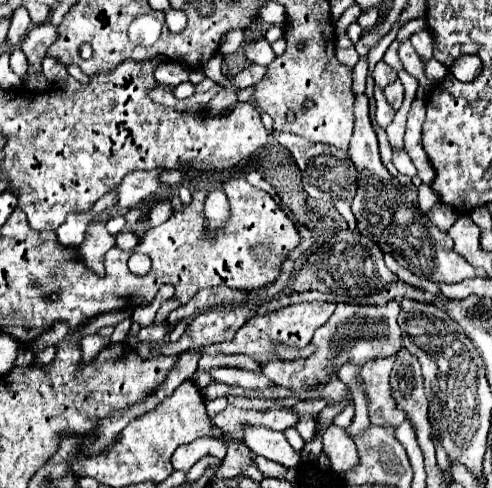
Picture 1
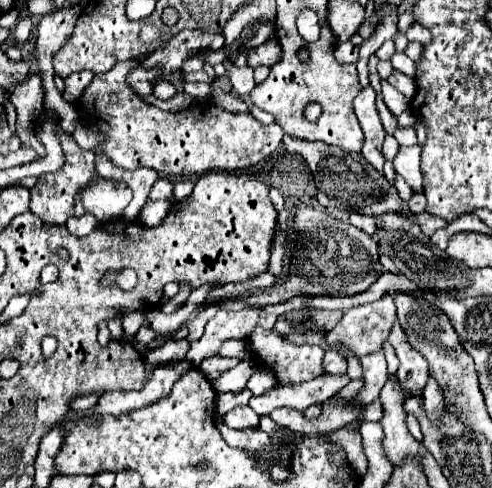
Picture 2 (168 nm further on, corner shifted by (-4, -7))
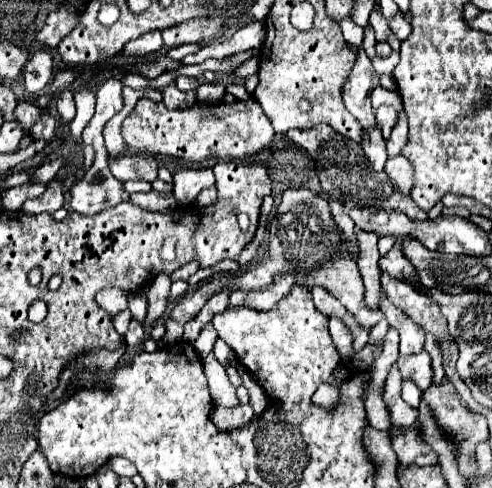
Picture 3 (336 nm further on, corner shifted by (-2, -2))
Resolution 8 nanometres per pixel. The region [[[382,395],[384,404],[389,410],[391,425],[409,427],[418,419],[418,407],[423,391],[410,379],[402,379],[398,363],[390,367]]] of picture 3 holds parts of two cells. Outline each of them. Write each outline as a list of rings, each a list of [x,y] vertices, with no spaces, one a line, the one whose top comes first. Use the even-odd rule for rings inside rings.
[[[395,363],[390,367],[386,377],[382,399],[389,410],[391,425],[409,427],[417,421],[419,412],[417,408],[408,405],[401,398],[402,382],[402,373],[400,373],[398,363]]]
[[[403,379],[401,385],[401,398],[404,402],[418,409],[422,397],[423,391],[418,388],[418,385],[415,385],[414,381],[410,381],[410,379]]]

